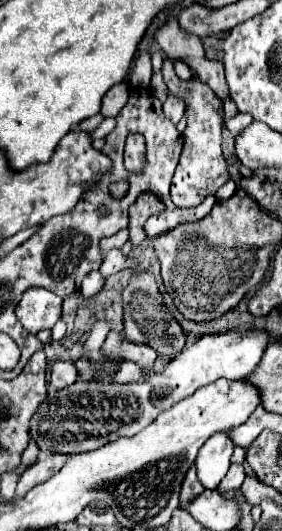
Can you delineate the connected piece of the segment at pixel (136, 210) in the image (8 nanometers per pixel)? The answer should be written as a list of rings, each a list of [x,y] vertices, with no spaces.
[[[142,192],[136,202],[130,206],[130,242],[132,246],[140,246],[144,240],[144,222],[152,214],[164,210],[164,202],[154,192]]]

